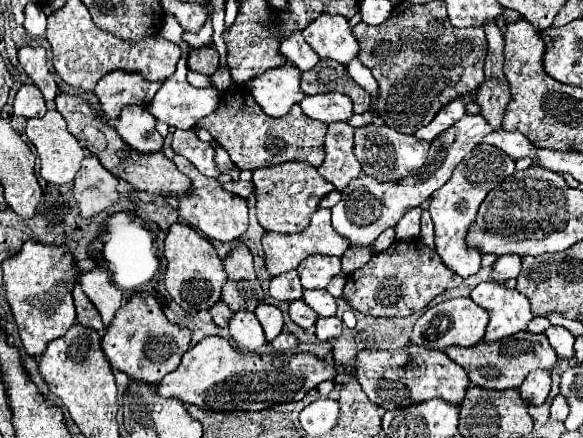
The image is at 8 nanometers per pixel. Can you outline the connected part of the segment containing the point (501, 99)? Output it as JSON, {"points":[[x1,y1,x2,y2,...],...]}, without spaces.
{"points":[[497,20,483,24,483,30,487,34,489,52,485,58,485,82,477,88,475,102,481,106,481,116,485,116,493,130,499,130,503,110,511,98,509,84,503,76,503,32]]}

